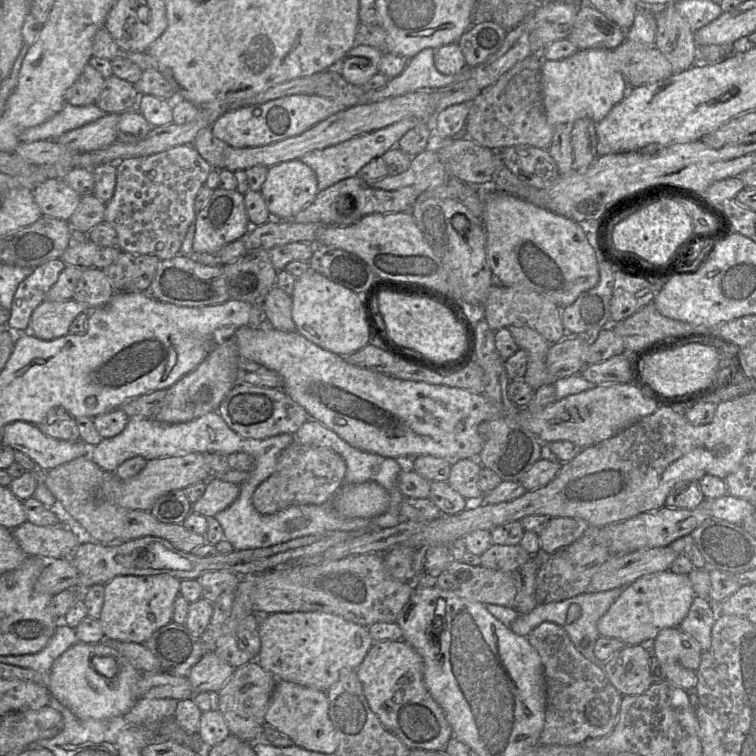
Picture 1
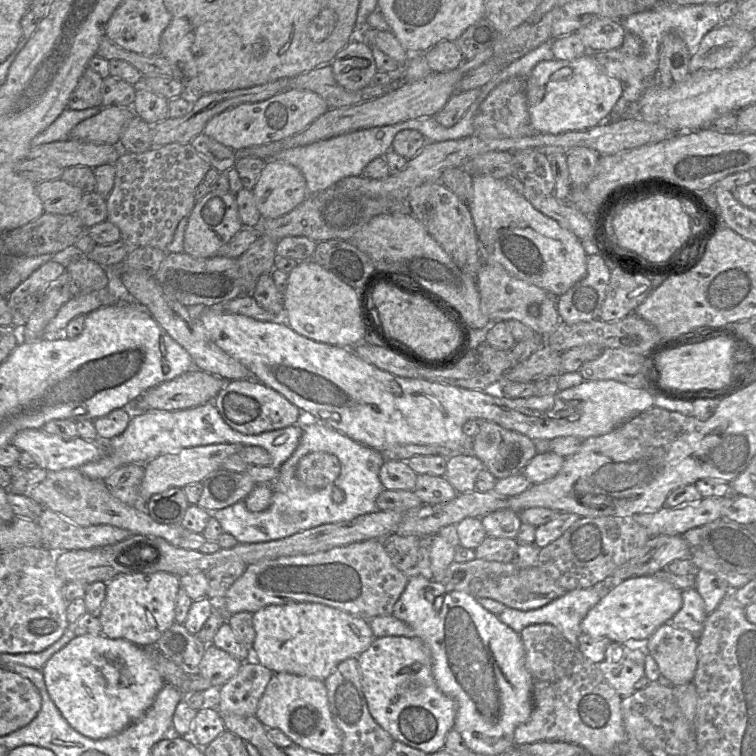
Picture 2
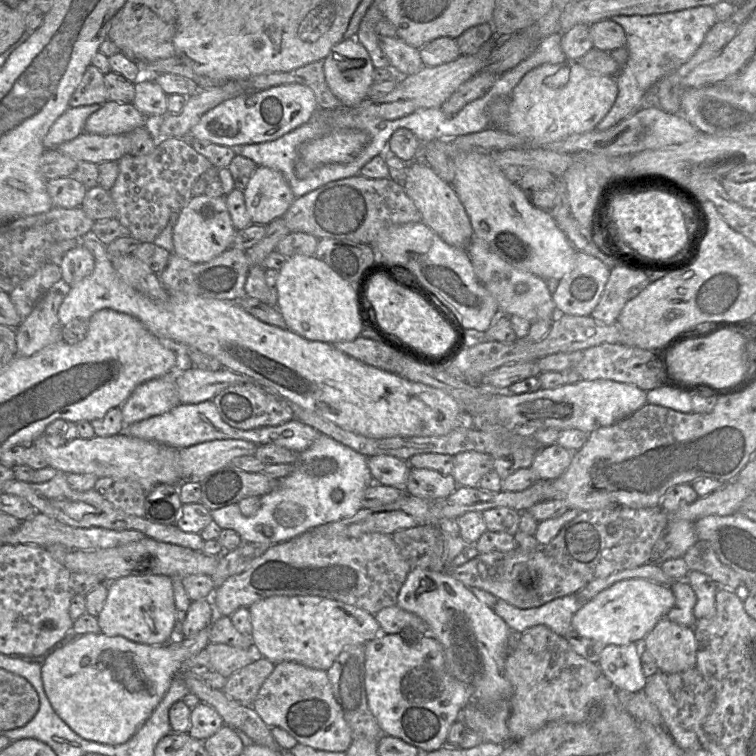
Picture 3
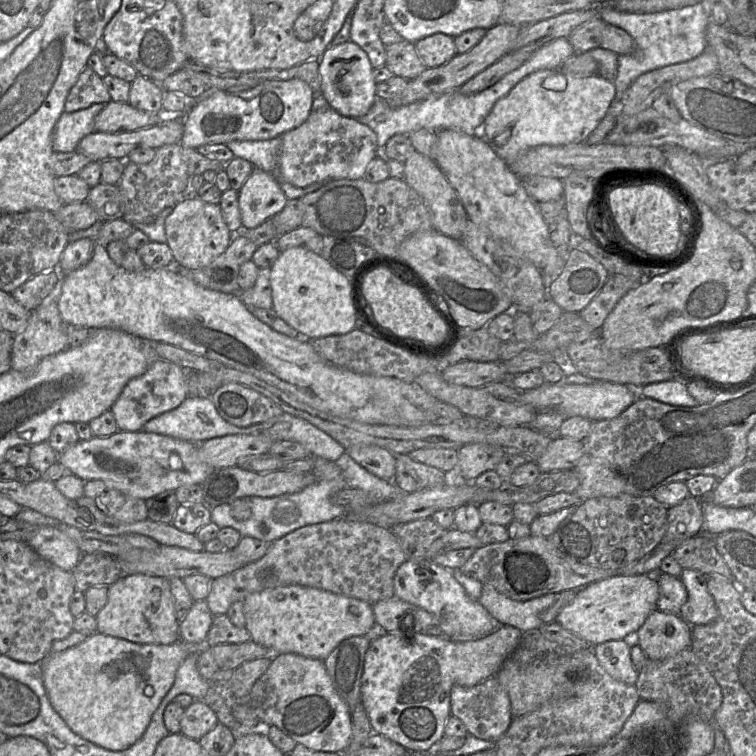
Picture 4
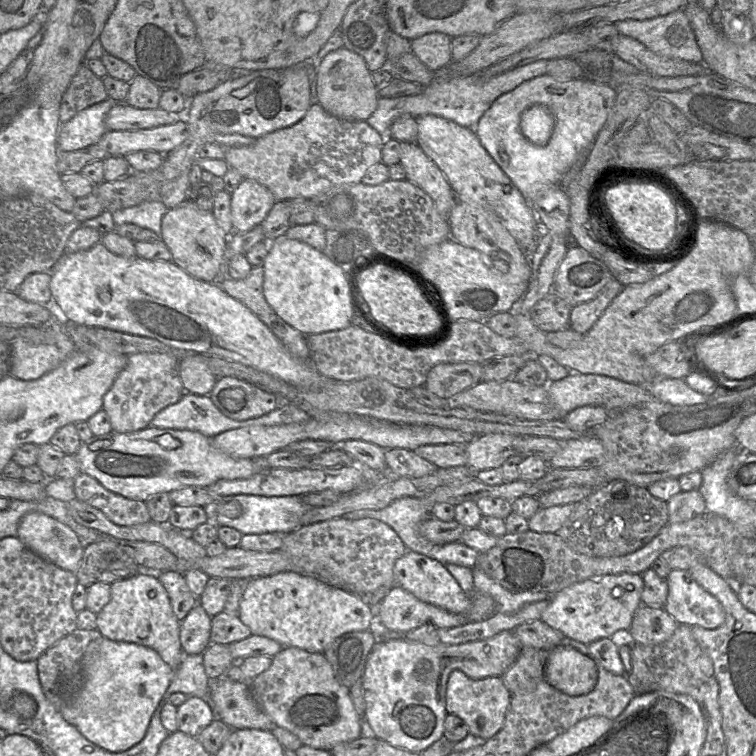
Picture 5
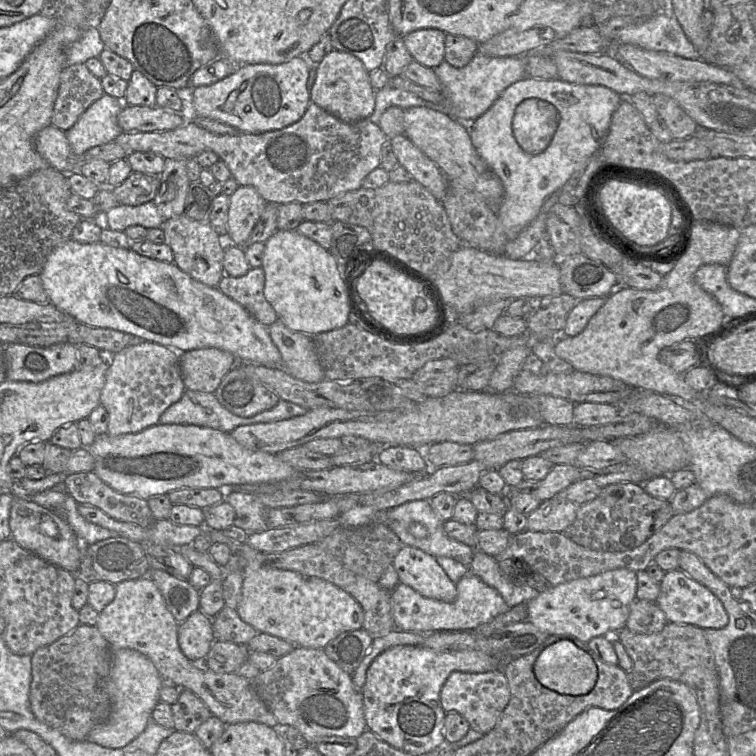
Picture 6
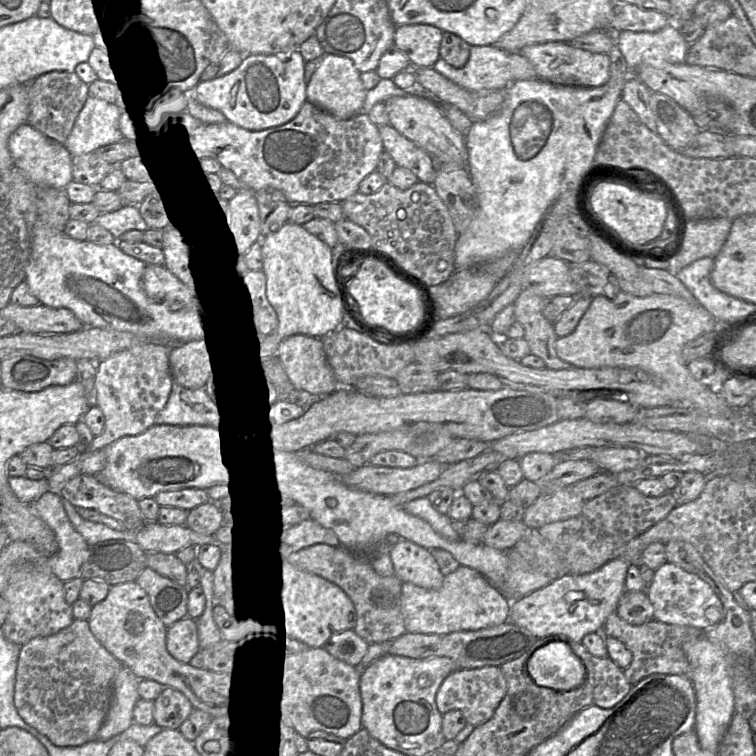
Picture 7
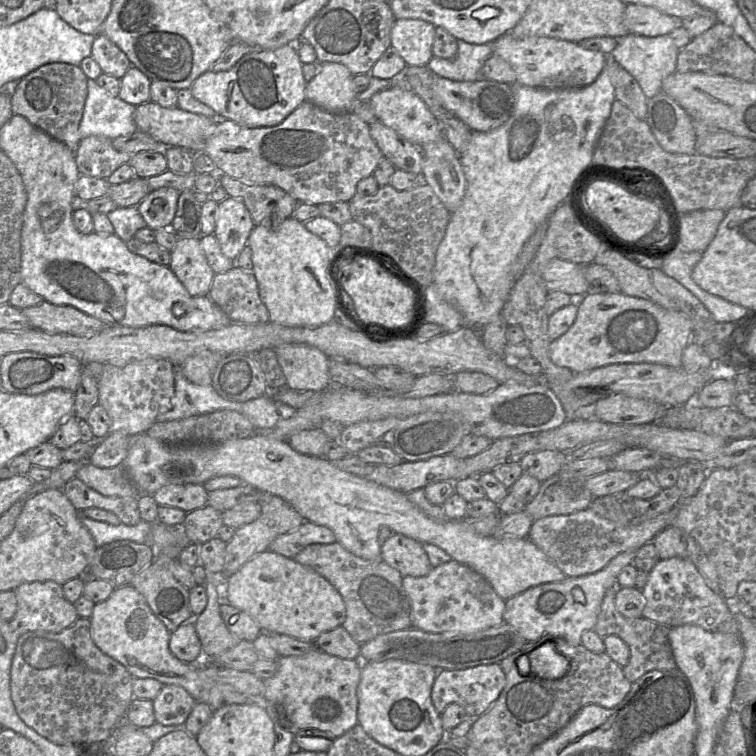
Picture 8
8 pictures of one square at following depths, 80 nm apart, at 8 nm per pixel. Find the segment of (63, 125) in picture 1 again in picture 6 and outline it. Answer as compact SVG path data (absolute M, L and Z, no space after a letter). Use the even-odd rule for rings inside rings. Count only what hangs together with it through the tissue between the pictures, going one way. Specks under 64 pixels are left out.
M104 94L92 103L67 131L65 136L75 156L82 155L90 148L113 142L123 130L117 117L124 103Z

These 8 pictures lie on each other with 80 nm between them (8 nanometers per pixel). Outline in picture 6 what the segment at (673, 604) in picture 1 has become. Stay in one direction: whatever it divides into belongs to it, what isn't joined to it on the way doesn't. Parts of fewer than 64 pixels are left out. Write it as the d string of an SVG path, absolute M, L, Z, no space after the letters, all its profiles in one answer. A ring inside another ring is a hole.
M620 568L559 584L527 602L526 621L553 636L575 637L587 643L608 631L626 627L629 607L636 599L636 572Z

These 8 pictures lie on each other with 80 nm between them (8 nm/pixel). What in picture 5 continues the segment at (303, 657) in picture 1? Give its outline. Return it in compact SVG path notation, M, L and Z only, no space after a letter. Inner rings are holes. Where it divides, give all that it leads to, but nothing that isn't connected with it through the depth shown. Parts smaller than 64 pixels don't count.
M292 571L249 579L242 594L238 617L252 634L273 639L283 647L297 647L312 653L323 653L328 645L345 633L366 631L376 624L376 610L363 597Z

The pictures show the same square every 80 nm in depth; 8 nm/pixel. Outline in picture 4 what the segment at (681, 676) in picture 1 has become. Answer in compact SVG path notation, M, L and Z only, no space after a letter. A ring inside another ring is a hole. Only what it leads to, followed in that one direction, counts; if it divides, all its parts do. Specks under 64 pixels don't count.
M655 609L637 630L637 645L648 659L664 660L691 647L691 629L678 614Z

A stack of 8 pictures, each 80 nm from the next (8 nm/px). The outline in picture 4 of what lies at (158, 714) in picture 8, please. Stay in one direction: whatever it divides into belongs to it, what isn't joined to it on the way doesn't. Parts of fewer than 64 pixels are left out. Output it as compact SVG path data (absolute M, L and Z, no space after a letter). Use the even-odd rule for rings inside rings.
M194 700L180 720L181 733L189 738L199 740L218 723L215 712L203 701Z

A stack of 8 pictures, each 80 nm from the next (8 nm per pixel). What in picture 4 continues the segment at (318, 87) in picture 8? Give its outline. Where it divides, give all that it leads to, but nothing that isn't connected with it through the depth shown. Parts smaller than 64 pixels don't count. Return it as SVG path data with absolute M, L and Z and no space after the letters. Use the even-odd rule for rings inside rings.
M352 41L329 46L319 58L321 92L326 104L340 115L359 118L368 113L376 101L376 82L366 52Z

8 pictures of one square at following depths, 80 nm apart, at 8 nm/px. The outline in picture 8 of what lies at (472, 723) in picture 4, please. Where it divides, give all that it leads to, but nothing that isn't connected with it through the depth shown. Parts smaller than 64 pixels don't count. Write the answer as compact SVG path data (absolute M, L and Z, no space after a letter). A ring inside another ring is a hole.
M499 664L480 665L463 670L438 670L432 686L431 699L440 715L447 705L456 703L465 709L467 719L475 719L492 706L505 684L505 675Z

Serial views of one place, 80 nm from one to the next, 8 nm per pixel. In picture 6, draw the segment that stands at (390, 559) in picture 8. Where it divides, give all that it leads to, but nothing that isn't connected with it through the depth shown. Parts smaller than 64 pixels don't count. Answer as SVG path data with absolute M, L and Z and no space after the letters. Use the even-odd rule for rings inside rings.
M403 546L393 560L399 582L424 597L453 602L457 596L455 583L438 564L436 557L412 546Z

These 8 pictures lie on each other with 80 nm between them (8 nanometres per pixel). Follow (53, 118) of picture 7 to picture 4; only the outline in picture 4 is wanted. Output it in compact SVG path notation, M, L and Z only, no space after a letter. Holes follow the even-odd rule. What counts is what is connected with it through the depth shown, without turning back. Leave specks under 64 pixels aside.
M86 66L69 91L64 112L71 113L88 108L95 103L108 103L110 101L111 97L103 78L97 75L89 66Z

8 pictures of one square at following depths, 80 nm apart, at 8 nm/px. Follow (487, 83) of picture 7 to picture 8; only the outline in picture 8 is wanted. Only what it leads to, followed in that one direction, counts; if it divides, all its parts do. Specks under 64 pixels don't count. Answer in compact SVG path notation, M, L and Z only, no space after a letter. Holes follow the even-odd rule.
M457 40L458 51L454 58L432 57L427 67L437 76L454 81L482 79L485 61L493 55L491 44L471 44Z

